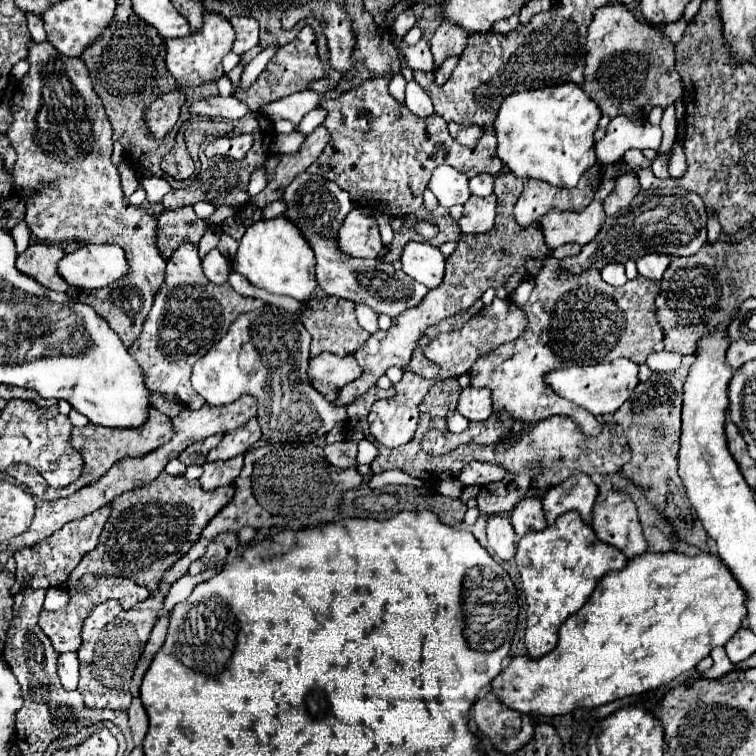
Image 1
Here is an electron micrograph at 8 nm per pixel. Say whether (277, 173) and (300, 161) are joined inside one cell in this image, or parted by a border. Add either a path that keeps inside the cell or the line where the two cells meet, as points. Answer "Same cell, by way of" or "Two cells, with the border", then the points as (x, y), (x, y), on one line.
Same cell, by way of (289, 166)

